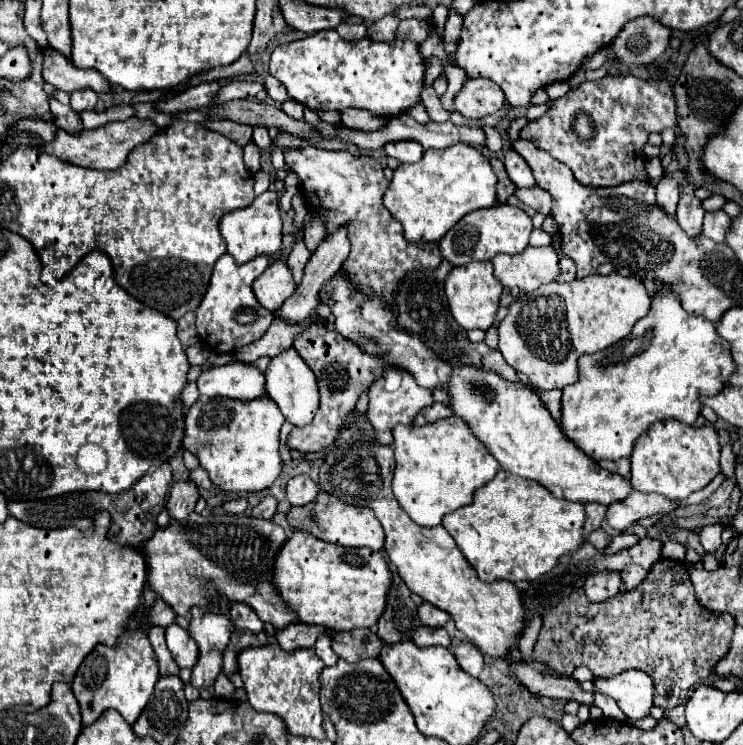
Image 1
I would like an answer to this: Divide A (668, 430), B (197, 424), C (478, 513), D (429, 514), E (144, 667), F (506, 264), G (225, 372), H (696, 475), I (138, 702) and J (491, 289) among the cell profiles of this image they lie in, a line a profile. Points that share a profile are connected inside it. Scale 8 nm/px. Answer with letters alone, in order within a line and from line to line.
A H
B
C
D
E I
F
G
J

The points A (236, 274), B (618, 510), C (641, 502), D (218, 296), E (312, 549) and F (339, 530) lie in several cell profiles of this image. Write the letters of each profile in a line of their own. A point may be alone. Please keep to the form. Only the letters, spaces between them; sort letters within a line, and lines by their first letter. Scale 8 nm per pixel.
A D
B C
E
F

